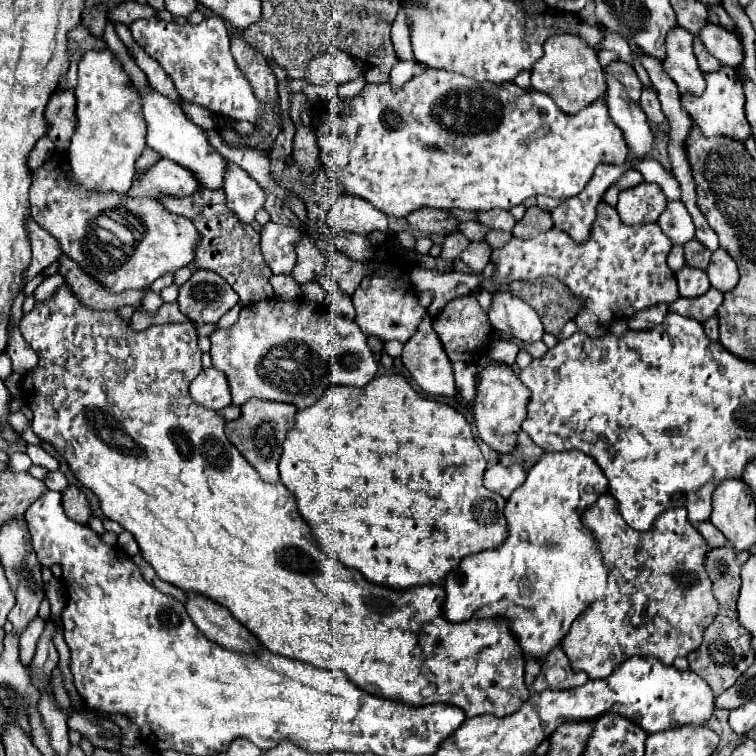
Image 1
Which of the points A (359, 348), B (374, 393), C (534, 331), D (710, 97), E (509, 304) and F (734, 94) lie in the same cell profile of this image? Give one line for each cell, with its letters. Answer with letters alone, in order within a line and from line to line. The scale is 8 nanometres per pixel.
A
B
C E
D F

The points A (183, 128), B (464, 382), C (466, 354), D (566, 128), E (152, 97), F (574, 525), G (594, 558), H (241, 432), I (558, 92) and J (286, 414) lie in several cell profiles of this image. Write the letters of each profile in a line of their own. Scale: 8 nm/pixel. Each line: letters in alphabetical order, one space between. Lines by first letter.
A E
B
C
D
F G
H J
I

